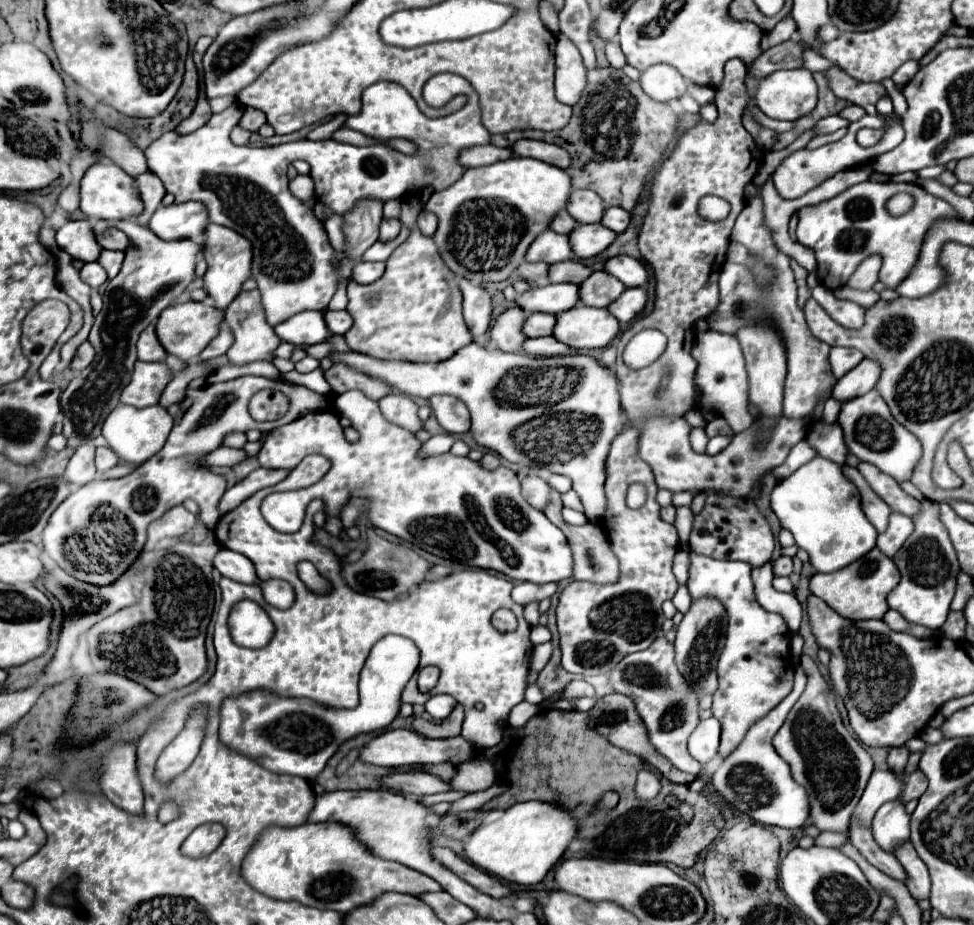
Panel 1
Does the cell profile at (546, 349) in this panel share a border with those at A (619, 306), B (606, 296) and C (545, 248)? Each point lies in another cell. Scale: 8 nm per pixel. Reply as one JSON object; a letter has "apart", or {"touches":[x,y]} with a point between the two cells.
{"A":"apart","B":"apart","C":"apart"}

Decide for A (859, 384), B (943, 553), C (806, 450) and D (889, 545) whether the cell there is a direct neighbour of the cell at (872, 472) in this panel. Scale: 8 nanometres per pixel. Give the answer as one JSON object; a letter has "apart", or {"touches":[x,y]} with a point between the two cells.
{"A":"apart","B":{"touches":[919,509]},"C":"apart","D":{"touches":[902,513]}}

